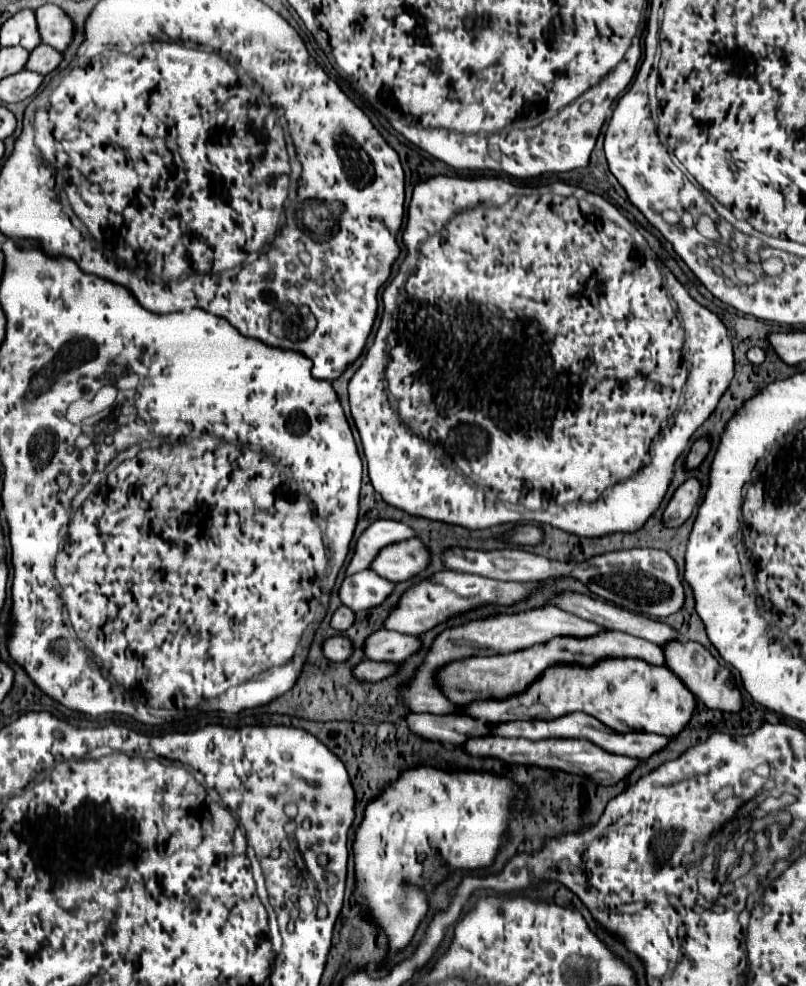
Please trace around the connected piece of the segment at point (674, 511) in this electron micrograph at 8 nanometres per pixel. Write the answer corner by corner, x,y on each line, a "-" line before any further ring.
696,477
686,479
670,499
666,511
664,511
664,523
668,527
680,527
694,511
698,499
700,499
702,483

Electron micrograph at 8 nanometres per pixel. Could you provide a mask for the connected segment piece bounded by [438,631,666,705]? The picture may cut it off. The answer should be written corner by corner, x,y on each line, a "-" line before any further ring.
608,631
598,637
586,637
586,639
574,639
574,637
558,637
554,641
548,641
546,645
534,645
534,649
508,653
502,657
476,657
466,661
456,661
454,665
448,665
442,669
444,673
438,675
438,681
442,681
442,689
446,689
446,697
450,701
458,701
460,705
468,705
470,701
480,699
508,699
512,695
518,695
526,691
530,683
534,683
542,673
554,665
576,665
576,667
594,667
598,661
604,659
624,659
624,657
636,657
650,665
666,665
662,647
628,635
620,631

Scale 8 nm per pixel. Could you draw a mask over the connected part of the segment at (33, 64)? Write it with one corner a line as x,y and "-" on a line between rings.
38,45
32,53
30,53
30,59
26,63
26,69
30,71
38,71
42,75
48,75
52,73
62,61
62,53
50,45

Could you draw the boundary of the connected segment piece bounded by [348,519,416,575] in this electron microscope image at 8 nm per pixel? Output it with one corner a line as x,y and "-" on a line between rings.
378,519
374,521
358,539
356,551
352,557
352,563
348,567
348,575
354,575
358,571
370,569
372,561
378,557
378,553
392,543
400,543
406,539
416,537
416,531
408,527
402,521
392,521
392,519

